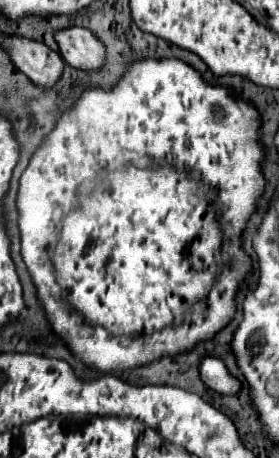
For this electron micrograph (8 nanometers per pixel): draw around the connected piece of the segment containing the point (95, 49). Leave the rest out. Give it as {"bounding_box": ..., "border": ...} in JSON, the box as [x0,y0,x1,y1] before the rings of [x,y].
{"bounding_box":[54,28,104,70],"border":[[[64,28],[54,34],[64,62],[80,70],[96,70],[104,64],[104,44],[88,28]]]}

